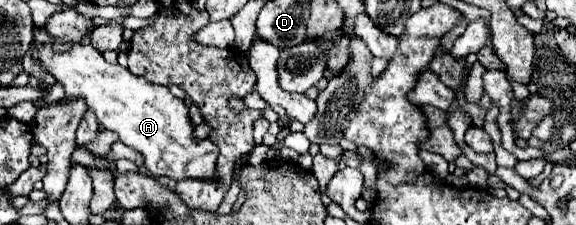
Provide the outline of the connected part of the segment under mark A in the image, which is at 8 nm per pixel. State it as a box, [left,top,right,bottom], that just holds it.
[33,28,219,180]

